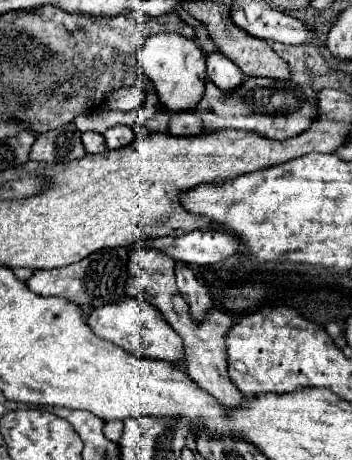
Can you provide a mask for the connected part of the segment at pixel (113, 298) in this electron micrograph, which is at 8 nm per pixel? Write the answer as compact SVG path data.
M108 248L86 256L80 262L52 268L52 270L36 270L30 280L26 280L28 290L38 296L60 296L76 306L90 304L90 306L104 306L112 302L120 302L126 296L126 282L128 282L128 258L130 252L126 248Z

